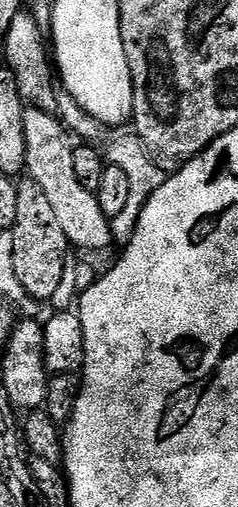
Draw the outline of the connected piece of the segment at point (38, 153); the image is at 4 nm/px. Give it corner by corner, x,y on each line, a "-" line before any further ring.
26,106
23,133
27,133
25,171
28,178
34,179
39,189
43,189
70,244
85,251
105,251
109,246
114,246
111,221
99,207
96,194
87,190
75,174
75,139
60,118
37,107

